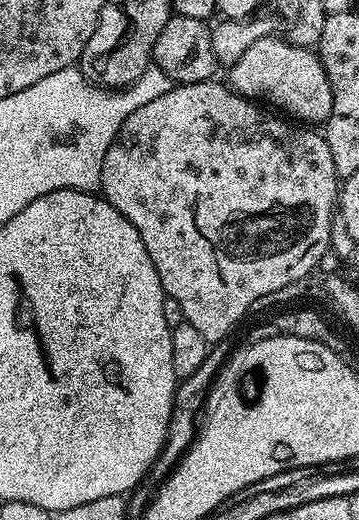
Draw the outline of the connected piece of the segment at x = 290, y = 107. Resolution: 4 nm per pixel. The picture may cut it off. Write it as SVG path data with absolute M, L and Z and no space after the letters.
M279 35L263 37L253 43L226 73L226 80L235 92L268 106L276 105L271 107L296 122L323 123L331 113L333 91L325 75L325 67L314 48L294 45L290 39L283 38L282 41Z

